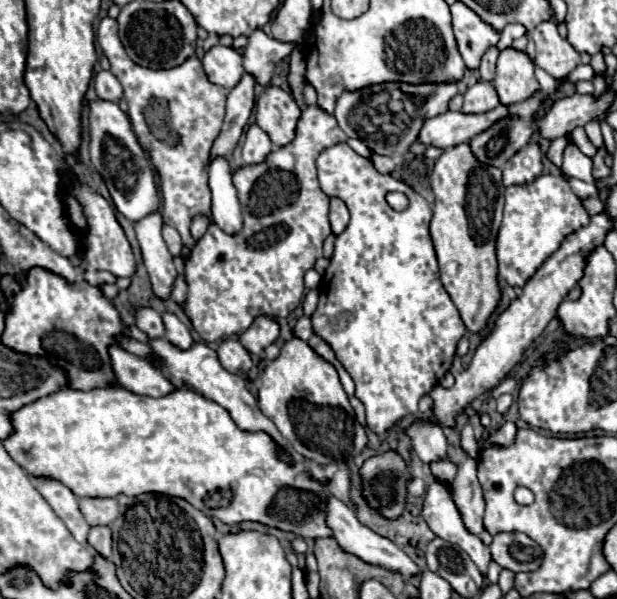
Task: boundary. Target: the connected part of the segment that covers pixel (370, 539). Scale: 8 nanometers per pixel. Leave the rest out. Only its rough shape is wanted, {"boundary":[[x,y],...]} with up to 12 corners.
{"boundary":[[334,495],[326,525],[358,559],[404,577],[420,567]]}

